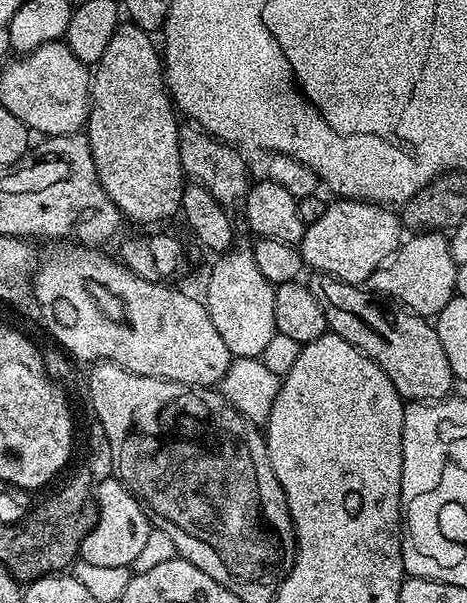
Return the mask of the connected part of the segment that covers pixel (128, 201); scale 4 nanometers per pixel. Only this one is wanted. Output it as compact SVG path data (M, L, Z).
M118 25L111 36L111 44L107 44L107 52L103 52L91 74L91 105L87 123L91 156L107 196L111 196L122 215L133 222L161 222L181 209L183 171L179 160L179 114L165 89L163 58L153 38L150 31L138 26Z

